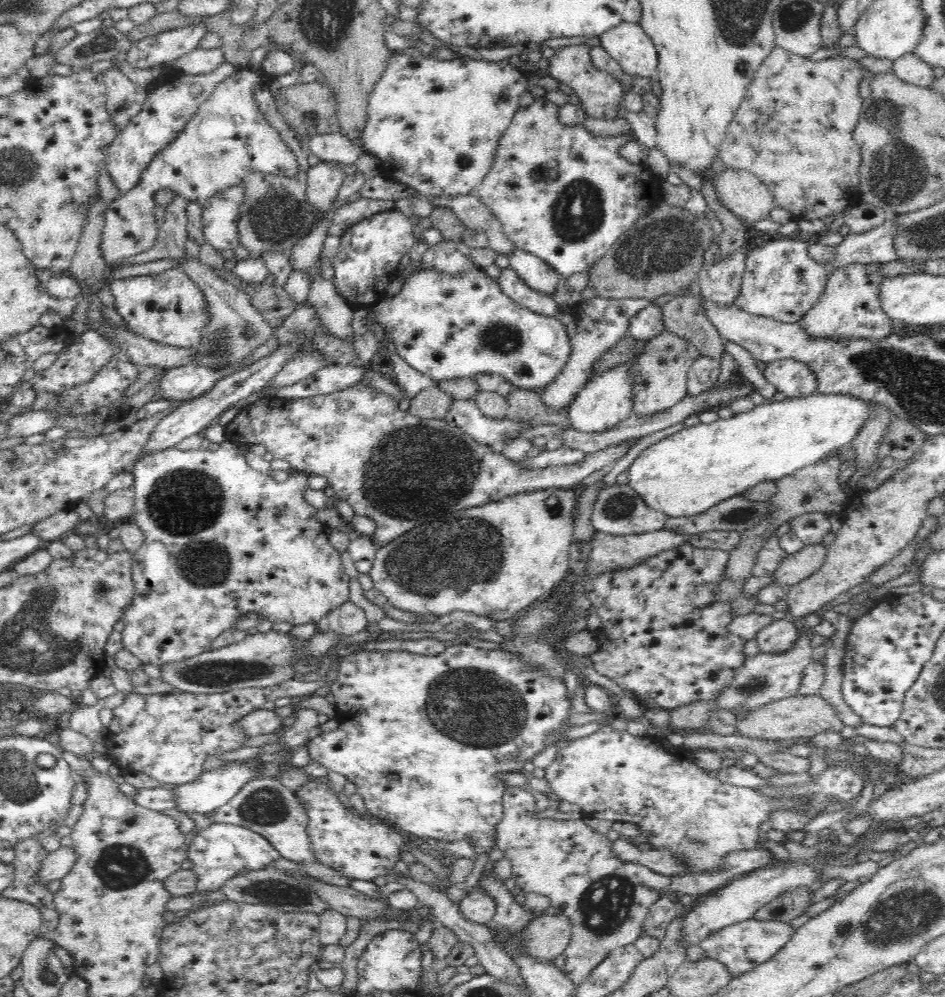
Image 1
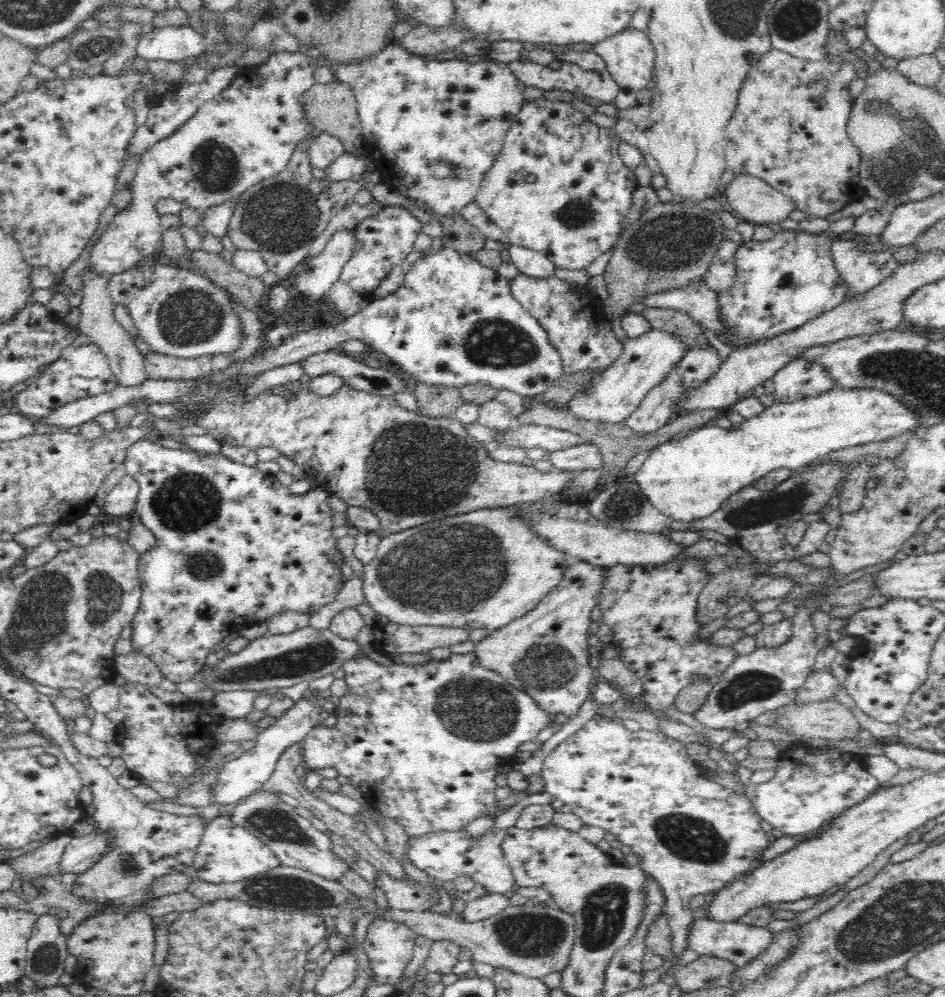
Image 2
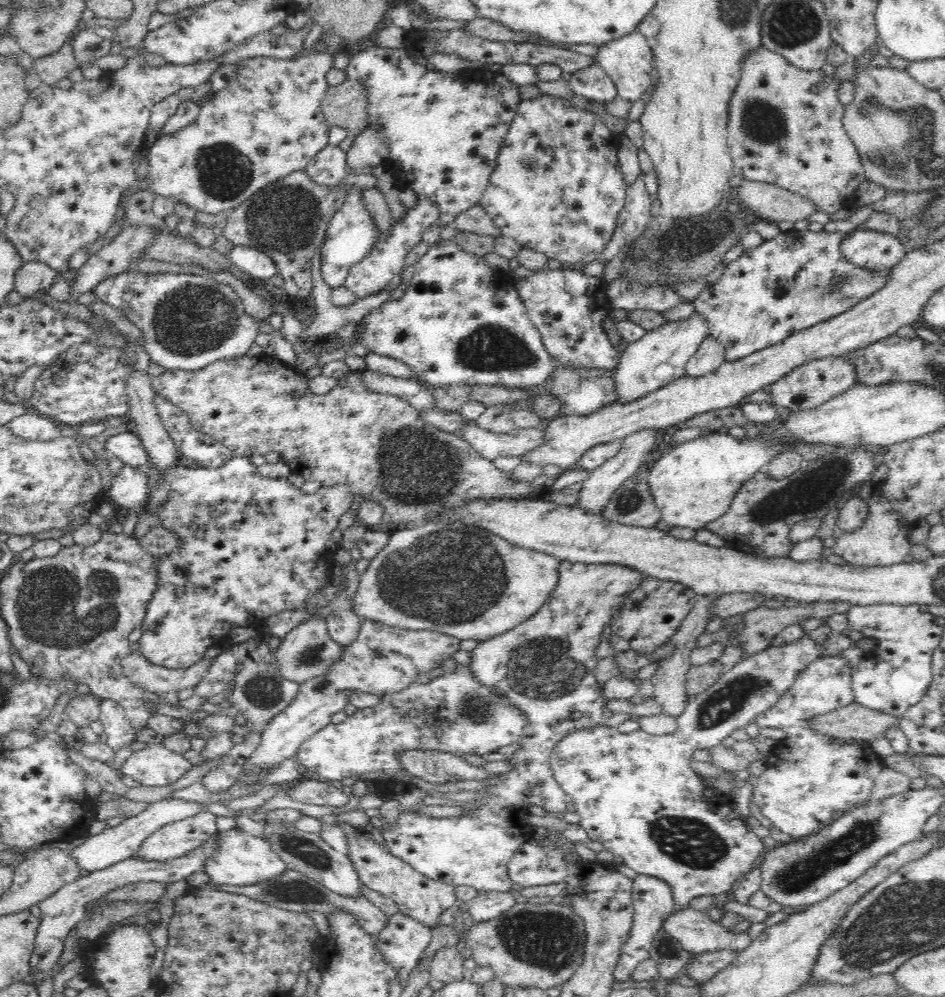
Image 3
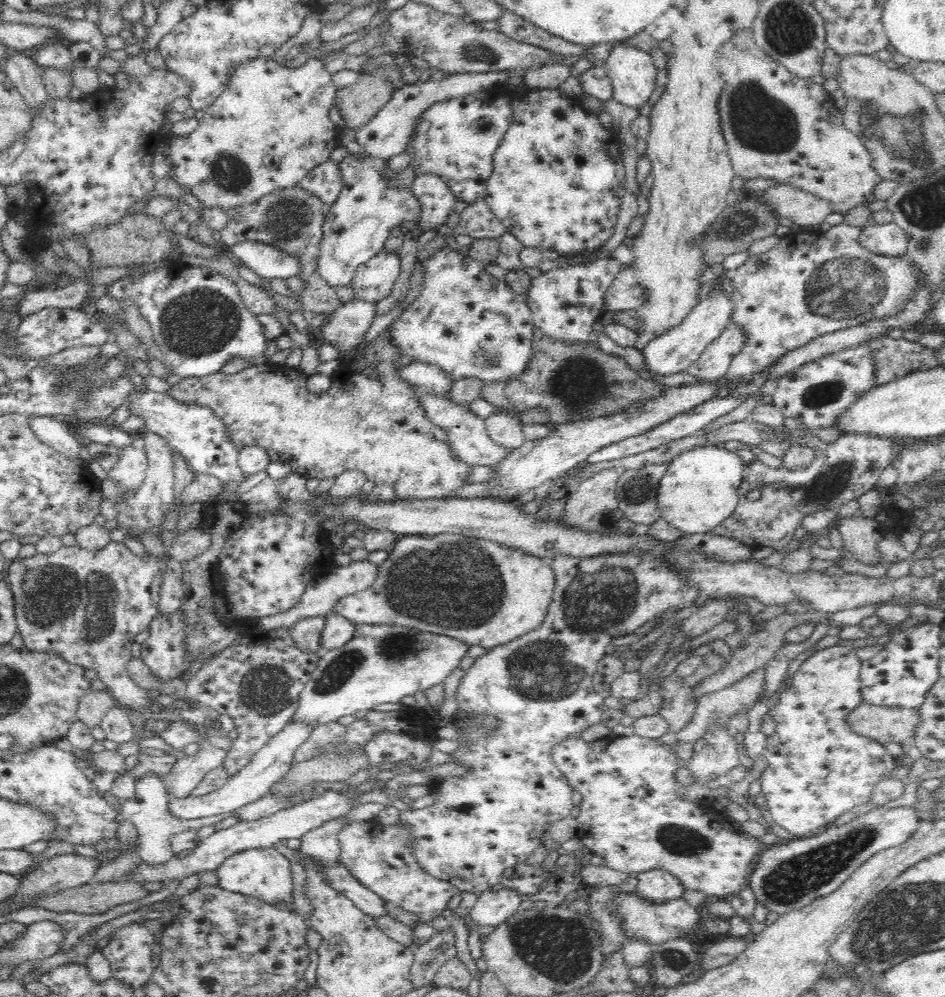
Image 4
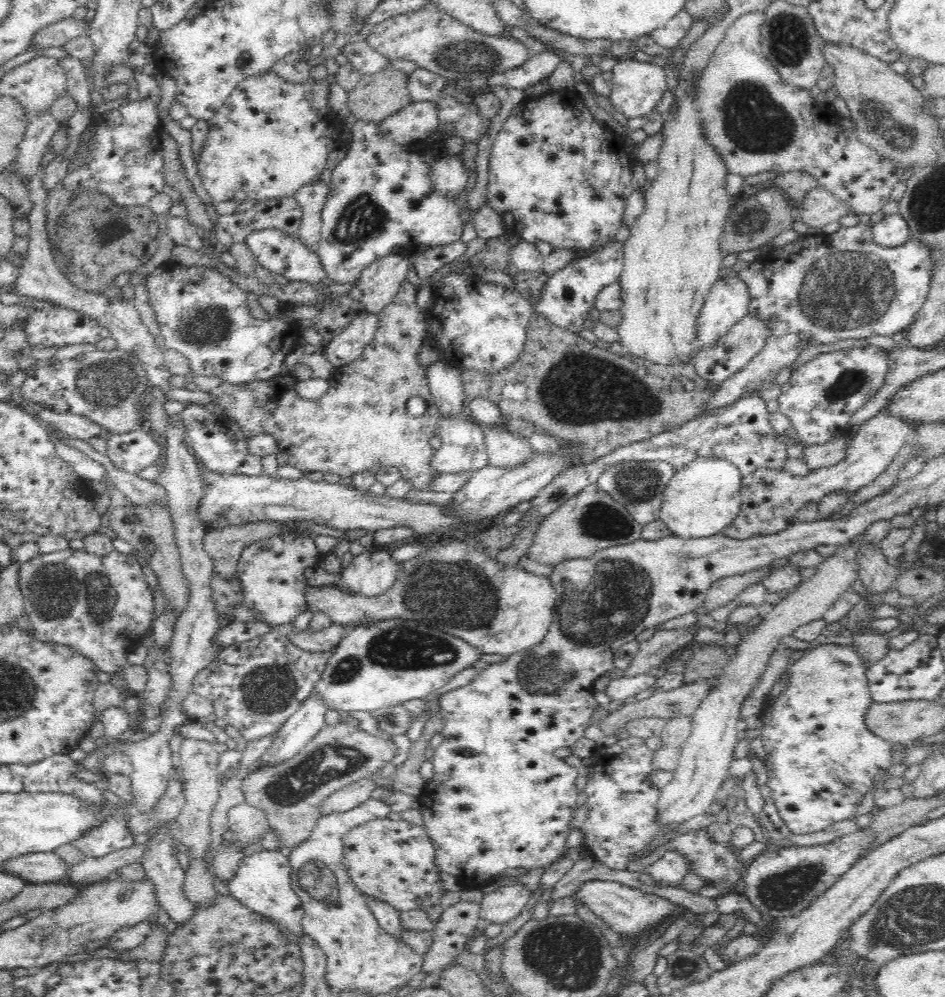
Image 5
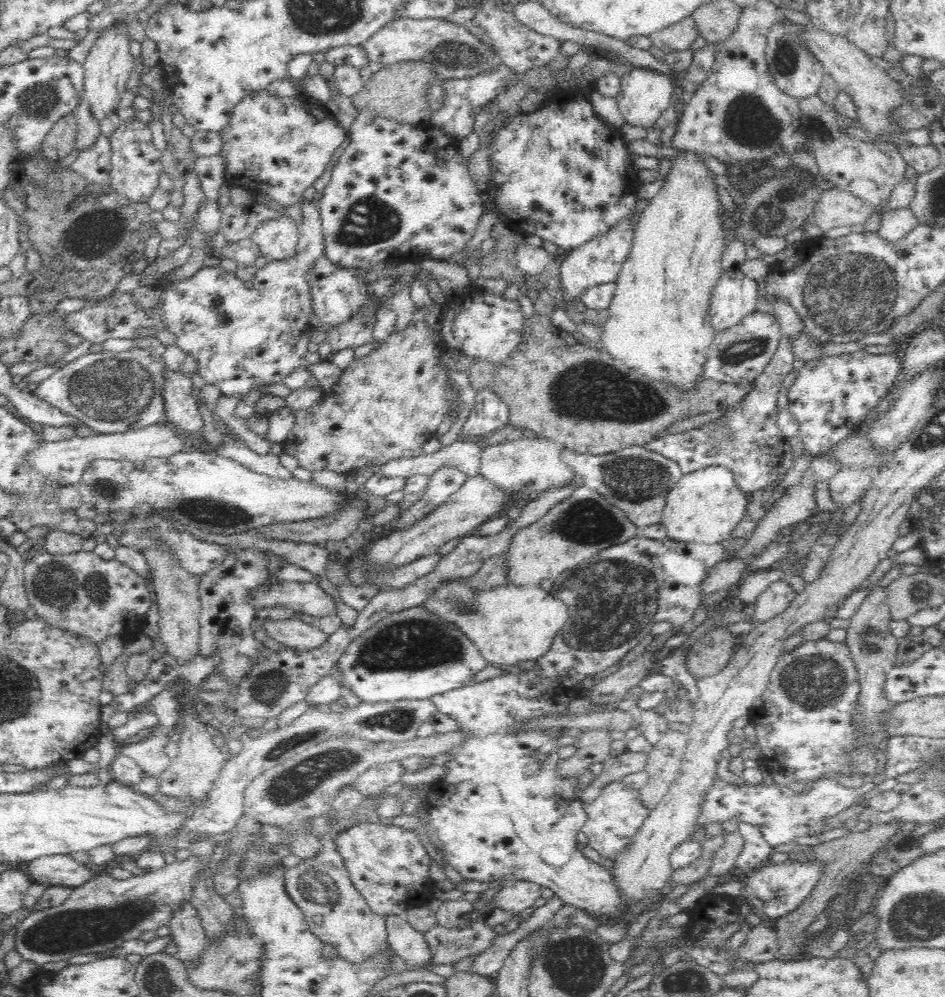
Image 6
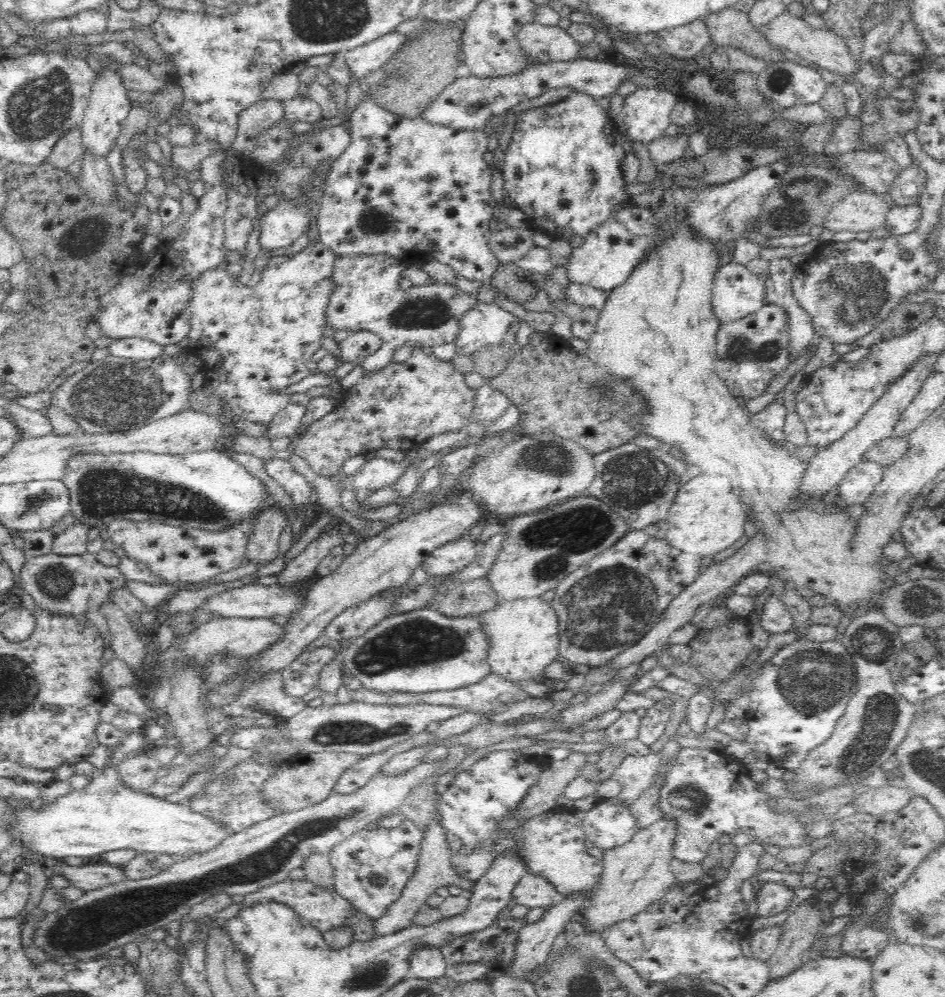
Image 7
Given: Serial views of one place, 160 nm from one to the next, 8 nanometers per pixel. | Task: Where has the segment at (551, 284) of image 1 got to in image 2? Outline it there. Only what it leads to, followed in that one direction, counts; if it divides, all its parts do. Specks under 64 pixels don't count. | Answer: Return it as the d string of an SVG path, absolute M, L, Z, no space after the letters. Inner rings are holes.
M508 245L511 262L519 272L529 277L554 276L554 263L546 255L523 246Z

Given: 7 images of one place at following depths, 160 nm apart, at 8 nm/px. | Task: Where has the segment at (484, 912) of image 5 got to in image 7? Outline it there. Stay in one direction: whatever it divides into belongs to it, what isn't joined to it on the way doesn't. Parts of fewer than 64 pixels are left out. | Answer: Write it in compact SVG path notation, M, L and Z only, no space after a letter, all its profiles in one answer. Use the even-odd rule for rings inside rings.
M527 871L512 890L512 898L517 904L536 908L536 906L550 907L558 900L556 887L542 875Z

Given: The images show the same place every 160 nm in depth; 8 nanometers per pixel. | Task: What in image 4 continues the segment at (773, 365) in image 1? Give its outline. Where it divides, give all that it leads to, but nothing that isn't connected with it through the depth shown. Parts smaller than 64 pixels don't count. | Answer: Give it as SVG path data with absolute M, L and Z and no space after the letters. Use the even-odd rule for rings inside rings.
M869 343L807 362L779 378L773 393L773 405L788 418L796 418L808 428L828 428L866 394L876 387L876 365Z

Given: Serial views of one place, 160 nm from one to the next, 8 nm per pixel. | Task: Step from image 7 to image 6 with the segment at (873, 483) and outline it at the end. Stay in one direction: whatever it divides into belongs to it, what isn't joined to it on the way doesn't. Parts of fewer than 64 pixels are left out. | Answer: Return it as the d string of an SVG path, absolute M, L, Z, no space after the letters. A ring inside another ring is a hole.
M846 467L829 480L829 489L834 502L846 511L872 484L873 471L867 468Z

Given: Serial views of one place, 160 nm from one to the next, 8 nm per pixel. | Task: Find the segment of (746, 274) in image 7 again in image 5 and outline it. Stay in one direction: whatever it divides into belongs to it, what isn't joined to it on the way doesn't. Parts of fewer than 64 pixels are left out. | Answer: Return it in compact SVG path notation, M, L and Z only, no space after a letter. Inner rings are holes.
M727 277L714 283L706 294L702 313L698 318L696 338L690 342L694 352L690 358L705 346L712 346L731 326L749 315L750 293L740 277Z

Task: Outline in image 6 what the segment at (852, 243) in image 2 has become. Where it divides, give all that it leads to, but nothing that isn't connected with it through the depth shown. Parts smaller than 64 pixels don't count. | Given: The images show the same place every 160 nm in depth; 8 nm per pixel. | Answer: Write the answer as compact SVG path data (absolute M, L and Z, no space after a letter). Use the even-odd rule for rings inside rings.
M910 207L882 211L880 224L877 233L891 243L902 240L911 230L914 230L915 226L919 225L918 219Z

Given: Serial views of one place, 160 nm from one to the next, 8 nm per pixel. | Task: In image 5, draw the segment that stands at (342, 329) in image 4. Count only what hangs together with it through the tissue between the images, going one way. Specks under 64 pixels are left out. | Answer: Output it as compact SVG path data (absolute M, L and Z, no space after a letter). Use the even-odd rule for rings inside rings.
M362 312L332 342L324 344L322 350L325 356L335 368L358 360L375 337L378 325L378 315Z

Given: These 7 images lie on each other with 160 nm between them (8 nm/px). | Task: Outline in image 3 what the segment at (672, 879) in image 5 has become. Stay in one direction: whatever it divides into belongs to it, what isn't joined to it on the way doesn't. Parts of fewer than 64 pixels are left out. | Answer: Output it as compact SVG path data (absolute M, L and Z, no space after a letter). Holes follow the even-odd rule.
M638 875L633 879L631 896L635 910L633 925L626 944L622 947L620 958L614 968L614 980L630 980L632 971L643 961L649 958L654 936L662 928L666 917L674 910L674 893L670 885L660 877Z

